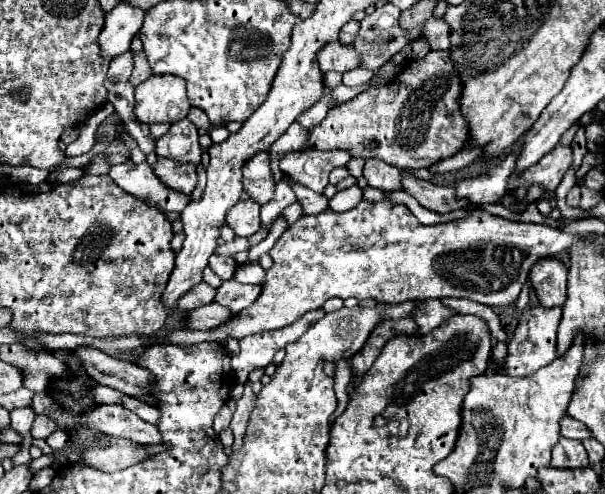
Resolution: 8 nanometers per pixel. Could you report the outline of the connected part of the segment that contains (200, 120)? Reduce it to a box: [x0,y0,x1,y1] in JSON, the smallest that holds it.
[188,109,210,131]

